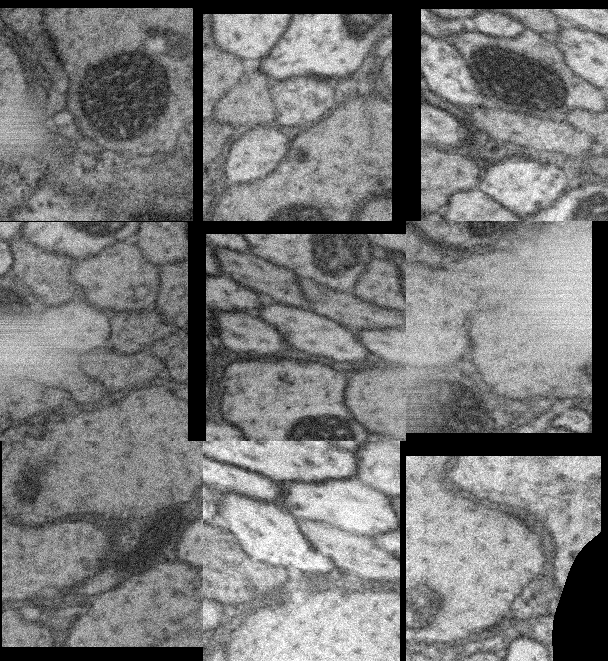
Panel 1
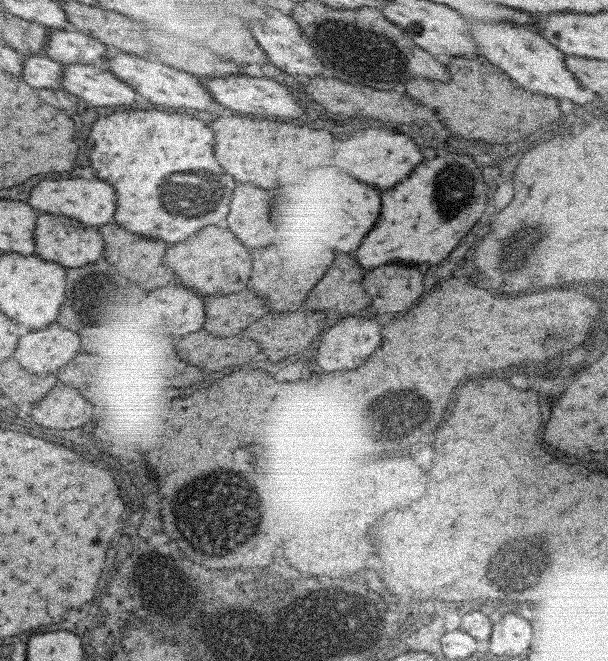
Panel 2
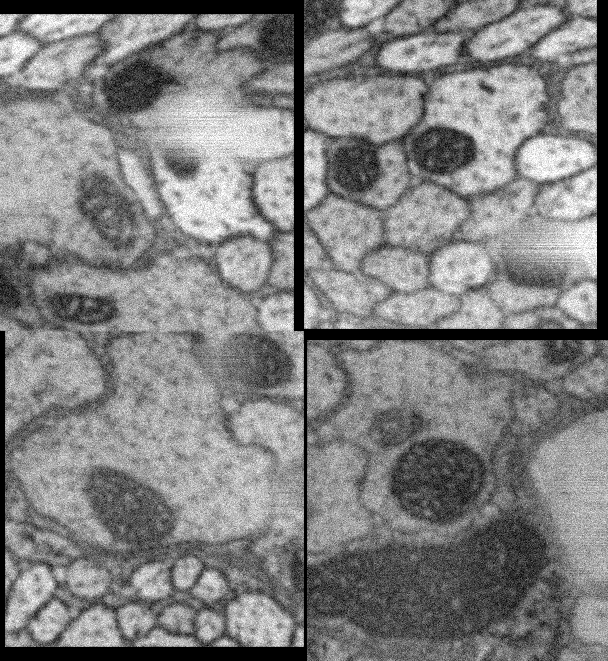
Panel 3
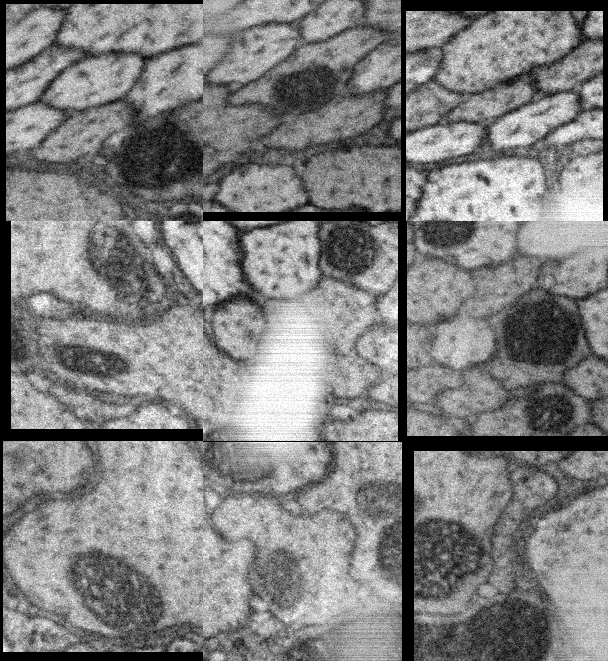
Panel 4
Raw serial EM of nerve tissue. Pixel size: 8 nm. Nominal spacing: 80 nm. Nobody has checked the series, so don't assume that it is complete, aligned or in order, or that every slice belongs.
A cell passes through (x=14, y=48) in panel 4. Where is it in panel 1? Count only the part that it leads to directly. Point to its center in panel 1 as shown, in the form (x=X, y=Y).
(x=387, y=469)

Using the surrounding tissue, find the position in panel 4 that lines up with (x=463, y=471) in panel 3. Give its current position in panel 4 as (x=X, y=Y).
(x=465, y=553)

